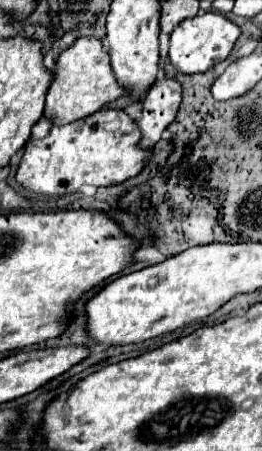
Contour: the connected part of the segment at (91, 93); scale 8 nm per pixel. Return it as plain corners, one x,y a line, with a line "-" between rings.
78,37
74,45
64,49
56,61
44,117
52,119
54,125
66,125
74,119
82,119
84,115
102,109
106,103
118,99
122,93
124,89
116,83
116,77
110,69
110,57
102,49
102,41
94,37

